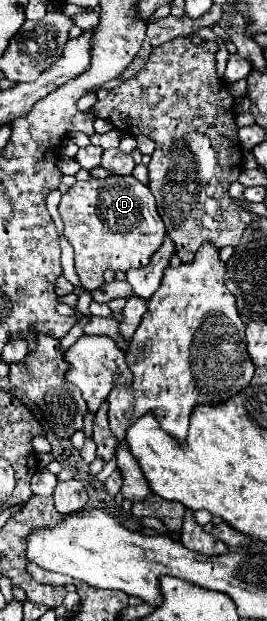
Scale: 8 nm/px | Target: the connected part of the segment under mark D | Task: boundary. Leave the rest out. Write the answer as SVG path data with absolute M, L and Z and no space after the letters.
M107 176L105 180L101 180L101 178L89 178L89 180L85 180L85 182L75 182L65 194L63 194L63 198L61 198L61 204L59 204L59 214L61 214L61 220L63 220L63 224L65 224L65 236L67 236L67 240L71 242L71 246L75 248L75 270L77 270L77 274L79 274L79 278L81 278L81 286L87 290L87 292L93 292L93 290L97 290L97 288L101 288L103 286L103 272L107 270L107 268L111 268L113 272L127 272L127 270L131 270L131 268L143 268L143 266L147 266L149 262L151 262L151 256L161 248L161 244L163 244L163 240L165 240L165 224L163 224L163 220L161 220L161 216L159 216L159 212L157 212L157 204L155 204L155 198L153 198L153 194L151 194L151 190L145 186L145 184L141 184L139 180L135 180L133 176Z

